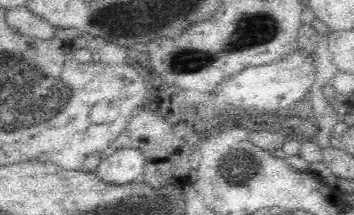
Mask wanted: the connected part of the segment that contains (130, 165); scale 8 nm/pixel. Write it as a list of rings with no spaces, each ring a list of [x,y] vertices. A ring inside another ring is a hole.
[[[125,148],[112,151],[97,166],[95,177],[105,185],[127,185],[142,180],[144,157],[139,150]]]

